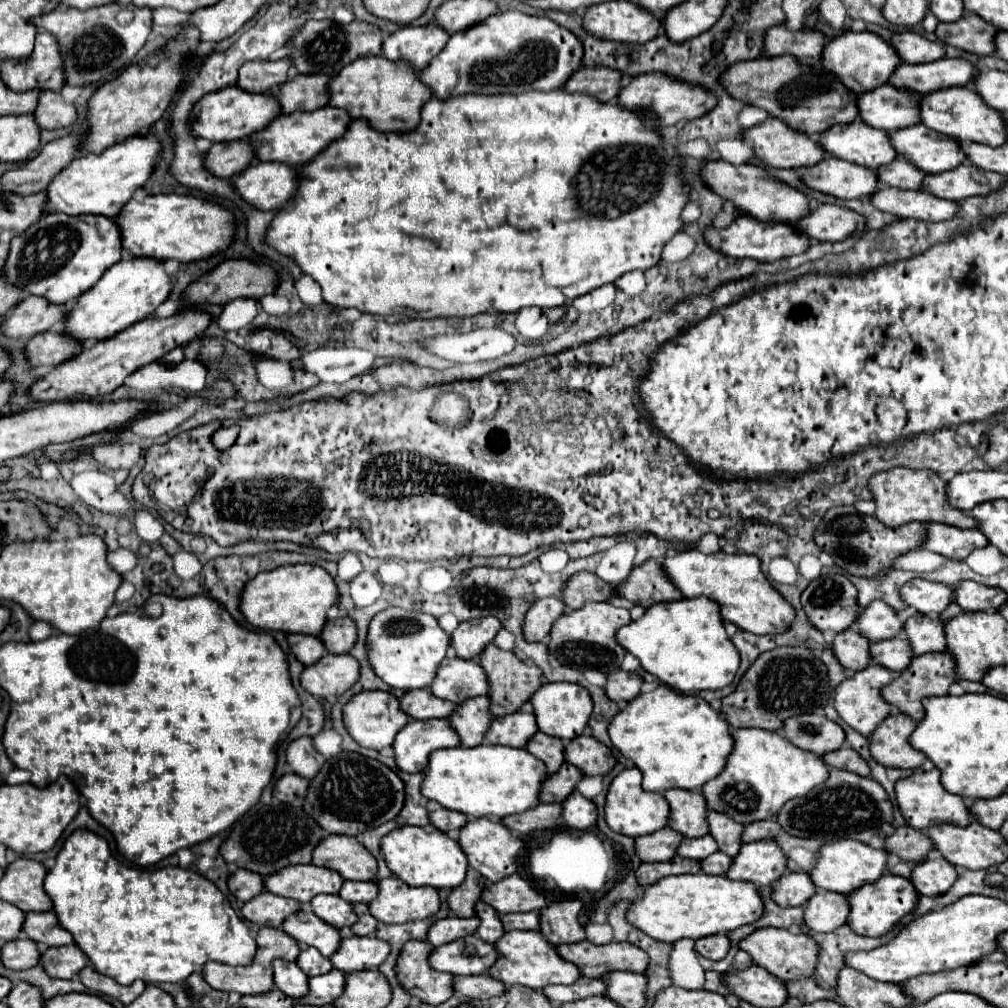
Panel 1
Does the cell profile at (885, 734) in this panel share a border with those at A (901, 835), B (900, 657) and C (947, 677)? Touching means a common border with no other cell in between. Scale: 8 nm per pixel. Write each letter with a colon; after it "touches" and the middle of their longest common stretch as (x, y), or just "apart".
A: apart
B: apart
C: touches (906, 714)

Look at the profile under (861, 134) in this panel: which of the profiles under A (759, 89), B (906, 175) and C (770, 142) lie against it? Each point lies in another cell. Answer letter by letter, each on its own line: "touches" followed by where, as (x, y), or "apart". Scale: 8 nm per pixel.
A: touches (837, 124)
B: touches (888, 162)
C: touches (821, 147)

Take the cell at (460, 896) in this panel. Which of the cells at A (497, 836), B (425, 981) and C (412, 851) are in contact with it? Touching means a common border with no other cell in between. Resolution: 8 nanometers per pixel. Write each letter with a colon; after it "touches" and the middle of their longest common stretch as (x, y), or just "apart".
A: touches (477, 871)
B: apart
C: touches (461, 882)

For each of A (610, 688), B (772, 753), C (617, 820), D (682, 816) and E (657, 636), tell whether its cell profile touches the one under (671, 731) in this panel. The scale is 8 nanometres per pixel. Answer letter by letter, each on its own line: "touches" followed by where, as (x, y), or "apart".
A: touches (632, 698)
B: touches (725, 762)
C: touches (641, 781)
D: touches (680, 788)
E: touches (677, 690)

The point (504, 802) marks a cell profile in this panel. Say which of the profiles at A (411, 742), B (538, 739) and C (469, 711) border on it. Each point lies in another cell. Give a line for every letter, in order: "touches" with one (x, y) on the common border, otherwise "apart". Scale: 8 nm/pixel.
A: touches (435, 750)
B: touches (537, 758)
C: touches (472, 746)

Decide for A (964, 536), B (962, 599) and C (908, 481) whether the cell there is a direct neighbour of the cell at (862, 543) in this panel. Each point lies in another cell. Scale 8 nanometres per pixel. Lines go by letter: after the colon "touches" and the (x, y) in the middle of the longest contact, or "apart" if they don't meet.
A: touches (924, 536)
B: apart
C: touches (896, 526)

